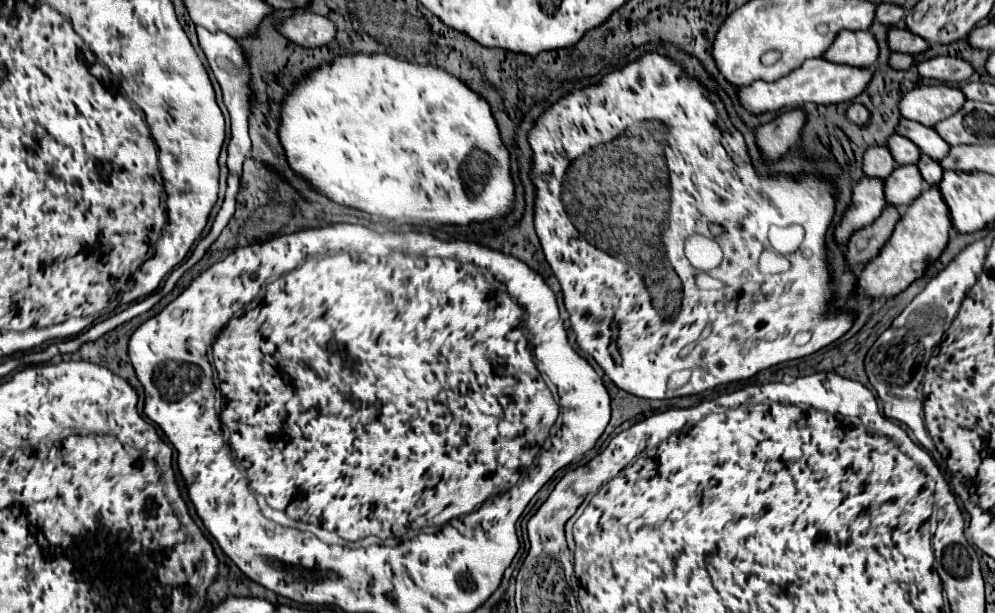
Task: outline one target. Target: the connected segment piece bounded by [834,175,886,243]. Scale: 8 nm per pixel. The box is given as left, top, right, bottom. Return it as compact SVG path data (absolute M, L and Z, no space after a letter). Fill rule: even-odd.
M864 175L854 187L852 207L846 211L842 223L836 227L836 241L846 243L854 231L876 221L884 207L884 179L868 179L868 175Z

